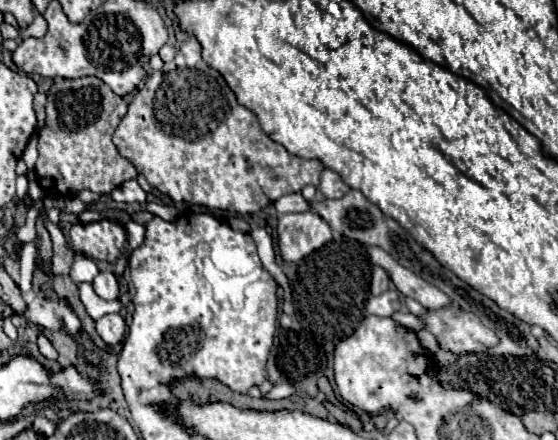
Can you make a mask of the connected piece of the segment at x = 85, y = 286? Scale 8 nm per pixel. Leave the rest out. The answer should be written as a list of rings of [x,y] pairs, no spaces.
[[[80,283],[78,289],[80,289],[80,299],[82,299],[88,315],[90,315],[94,321],[100,319],[100,317],[104,317],[104,315],[108,315],[108,313],[118,313],[118,311],[122,309],[122,303],[120,303],[118,299],[106,301],[106,299],[98,297],[98,295],[94,293],[92,283]]]

